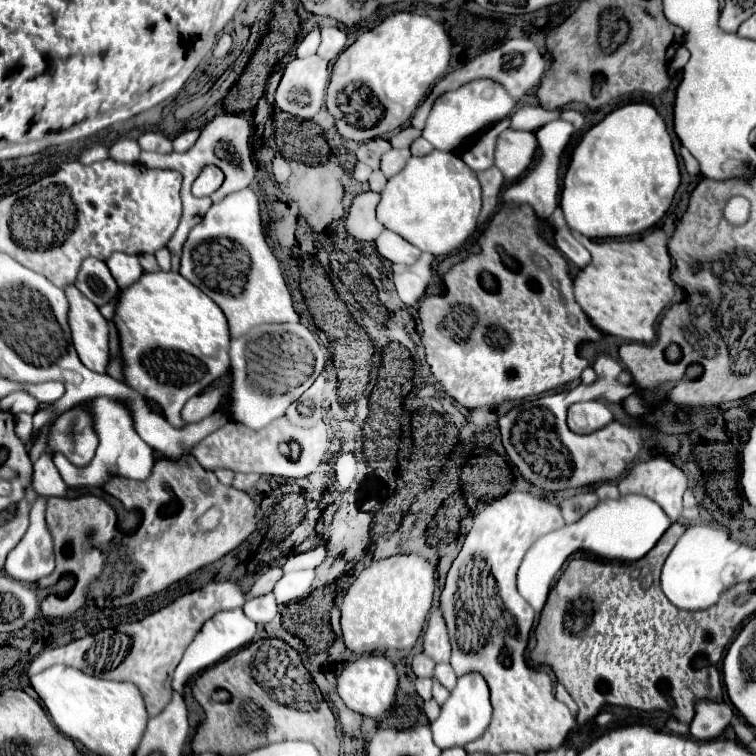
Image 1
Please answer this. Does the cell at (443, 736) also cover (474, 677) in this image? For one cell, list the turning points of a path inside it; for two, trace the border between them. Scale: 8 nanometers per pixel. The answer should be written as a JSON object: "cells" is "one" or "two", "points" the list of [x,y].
{"cells":"one","points":[[471,676]]}

